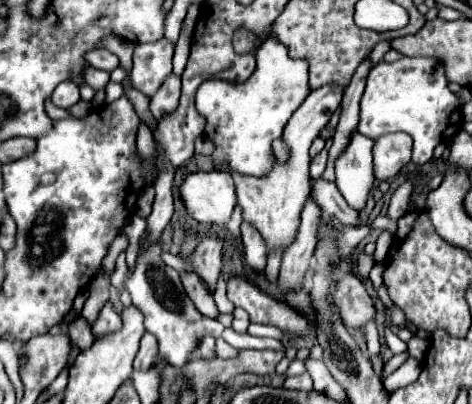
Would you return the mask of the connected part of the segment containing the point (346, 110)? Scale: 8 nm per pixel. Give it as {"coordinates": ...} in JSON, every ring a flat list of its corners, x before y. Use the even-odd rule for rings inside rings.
{"coordinates":[[366,59,366,63,360,63,360,67,356,69,356,75,352,77,352,83,344,91,342,105,340,105,340,121,338,121,338,127,336,127,334,137,332,137,334,143,328,151,328,165,326,165,326,171,320,177,328,183,334,183,334,163,346,151,350,137,358,129,358,123,360,123,360,97,364,93,364,83,366,83,368,71,370,71,370,61]]}

